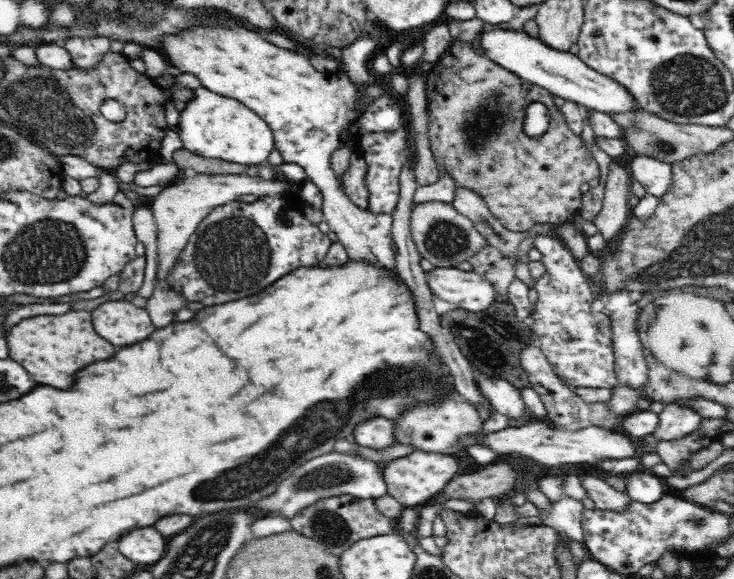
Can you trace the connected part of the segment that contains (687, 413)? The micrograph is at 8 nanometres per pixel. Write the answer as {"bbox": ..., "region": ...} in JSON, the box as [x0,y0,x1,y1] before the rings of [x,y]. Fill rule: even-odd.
{"bbox":[640,403,702,455],"region":[[[671,403],[658,414],[658,421],[655,431],[640,439],[642,451],[646,455],[657,454],[662,442],[673,442],[689,436],[688,434],[700,428],[702,418],[690,408]]]}

